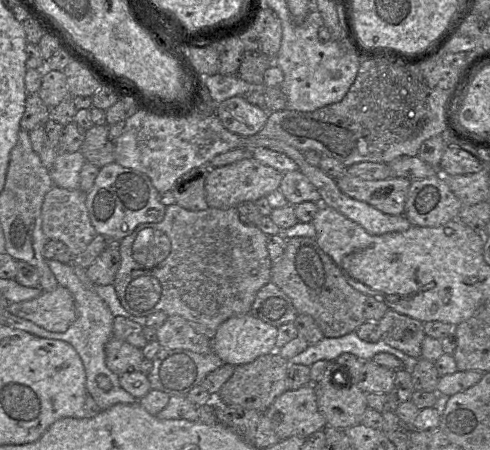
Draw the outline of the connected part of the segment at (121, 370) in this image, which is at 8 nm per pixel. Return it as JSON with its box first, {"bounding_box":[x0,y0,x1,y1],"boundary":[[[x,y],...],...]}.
{"bounding_box":[105,336,143,375],"boundary":[[[114,336],[105,346],[105,363],[117,375],[138,371],[143,359],[141,349]]]}

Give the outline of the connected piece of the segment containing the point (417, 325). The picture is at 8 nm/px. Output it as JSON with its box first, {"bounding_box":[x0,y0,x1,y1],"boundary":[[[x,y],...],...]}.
{"bounding_box":[378,309,426,358],"boundary":[[[388,309],[378,322],[381,339],[389,346],[413,358],[421,358],[421,348],[426,336],[424,323]]]}

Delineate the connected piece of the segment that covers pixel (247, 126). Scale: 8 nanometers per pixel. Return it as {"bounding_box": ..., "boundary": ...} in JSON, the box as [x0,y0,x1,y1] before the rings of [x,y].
{"bounding_box":[216,96,269,137],"boundary":[[[234,96],[216,106],[216,115],[231,133],[251,137],[264,127],[269,112]]]}

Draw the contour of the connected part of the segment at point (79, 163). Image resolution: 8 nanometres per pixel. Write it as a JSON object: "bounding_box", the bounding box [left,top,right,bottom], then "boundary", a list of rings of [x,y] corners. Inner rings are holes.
{"bounding_box":[50,151,86,190],"boundary":[[[80,151],[72,153],[58,153],[50,177],[55,186],[68,190],[79,189],[80,171],[86,160]]]}

